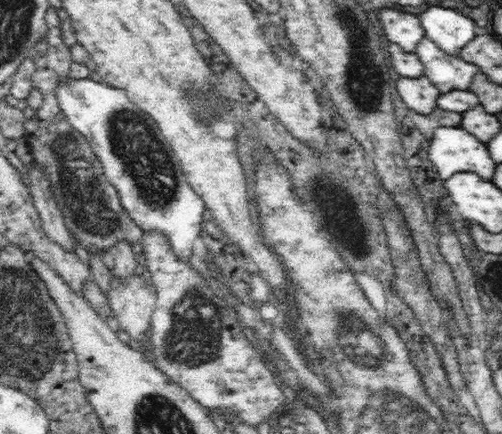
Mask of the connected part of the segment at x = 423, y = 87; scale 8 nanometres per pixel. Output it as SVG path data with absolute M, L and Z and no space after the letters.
M424 74L420 77L400 77L396 83L397 92L414 114L428 115L437 108L436 99L440 90Z

